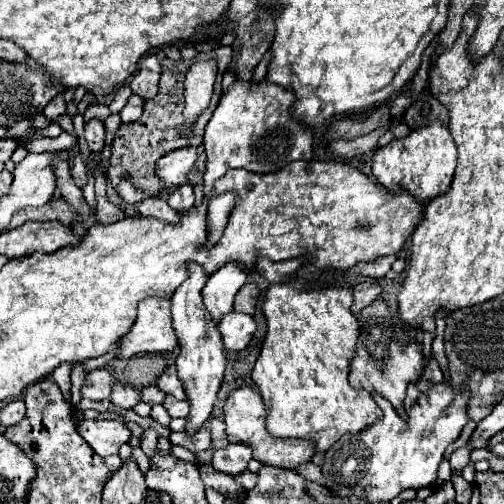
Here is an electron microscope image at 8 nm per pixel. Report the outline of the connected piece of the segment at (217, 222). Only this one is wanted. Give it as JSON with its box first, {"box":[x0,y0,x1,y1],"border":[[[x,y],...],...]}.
{"box":[208,194,236,246],"border":[[[222,194],[222,196],[210,196],[208,204],[208,246],[218,240],[218,234],[224,232],[224,224],[228,220],[228,214],[232,206],[236,204],[236,194]]]}

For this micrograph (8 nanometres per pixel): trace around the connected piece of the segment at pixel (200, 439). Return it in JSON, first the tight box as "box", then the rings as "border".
{"box":[170,428,210,452],"border":[[[204,428],[204,430],[200,430],[200,434],[194,434],[194,436],[190,436],[190,434],[184,434],[184,432],[172,432],[170,434],[170,442],[172,444],[178,444],[178,446],[184,446],[184,448],[188,448],[190,452],[200,452],[200,450],[206,450],[206,448],[210,448],[210,432]]]}

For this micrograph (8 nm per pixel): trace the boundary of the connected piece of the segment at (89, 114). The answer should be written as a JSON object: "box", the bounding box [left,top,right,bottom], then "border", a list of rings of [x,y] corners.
{"box":[84,104,110,122],"border":[[[92,104],[84,112],[84,122],[88,122],[90,118],[98,118],[98,120],[104,122],[108,116],[110,116],[110,110],[108,110],[106,104]]]}

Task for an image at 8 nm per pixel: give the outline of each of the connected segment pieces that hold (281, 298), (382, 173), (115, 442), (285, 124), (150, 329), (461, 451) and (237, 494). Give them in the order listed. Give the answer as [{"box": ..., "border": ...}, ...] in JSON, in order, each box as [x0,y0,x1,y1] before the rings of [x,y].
[{"box":[252,258,382,452],"border":[[[260,258],[256,264],[256,274],[270,282],[264,296],[264,316],[268,322],[268,334],[262,344],[262,352],[254,364],[252,380],[260,390],[266,406],[266,430],[274,438],[304,438],[312,440],[316,452],[326,452],[344,434],[358,434],[382,418],[382,410],[372,398],[360,398],[350,386],[350,362],[356,354],[356,342],[360,334],[360,324],[350,312],[352,292],[348,288],[296,288],[290,284],[292,274],[308,262],[308,258],[272,262]]]},{"box":[372,122,456,204],"border":[[[432,122],[416,132],[410,132],[402,140],[392,140],[384,148],[378,148],[372,158],[372,174],[386,190],[406,190],[420,204],[428,204],[432,198],[448,192],[456,168],[456,144],[450,130],[440,122]]]},{"box":[78,420,132,456],"border":[[[82,420],[78,424],[80,436],[92,446],[98,456],[118,454],[122,444],[130,442],[132,432],[120,420]]]},{"box":[204,80,312,196],"border":[[[236,80],[220,96],[220,102],[204,134],[204,196],[210,196],[214,182],[222,178],[230,168],[246,168],[252,172],[278,172],[294,160],[312,158],[312,130],[290,116],[294,102],[296,96],[292,90],[266,80]]]},{"box":[114,298,178,358],"border":[[[148,298],[140,302],[138,316],[128,334],[114,350],[116,358],[132,358],[142,352],[172,352],[178,346],[168,298]]]},{"box":[450,446,470,469],"border":[[[467,446],[455,450],[450,457],[452,469],[463,469],[470,461],[470,452]]]},{"box":[200,464,248,502],"border":[[[202,464],[200,466],[200,476],[202,476],[202,482],[204,482],[206,488],[218,490],[226,498],[238,498],[240,502],[244,502],[244,498],[248,494],[232,476],[226,476],[222,472],[216,472],[210,464]]]}]

